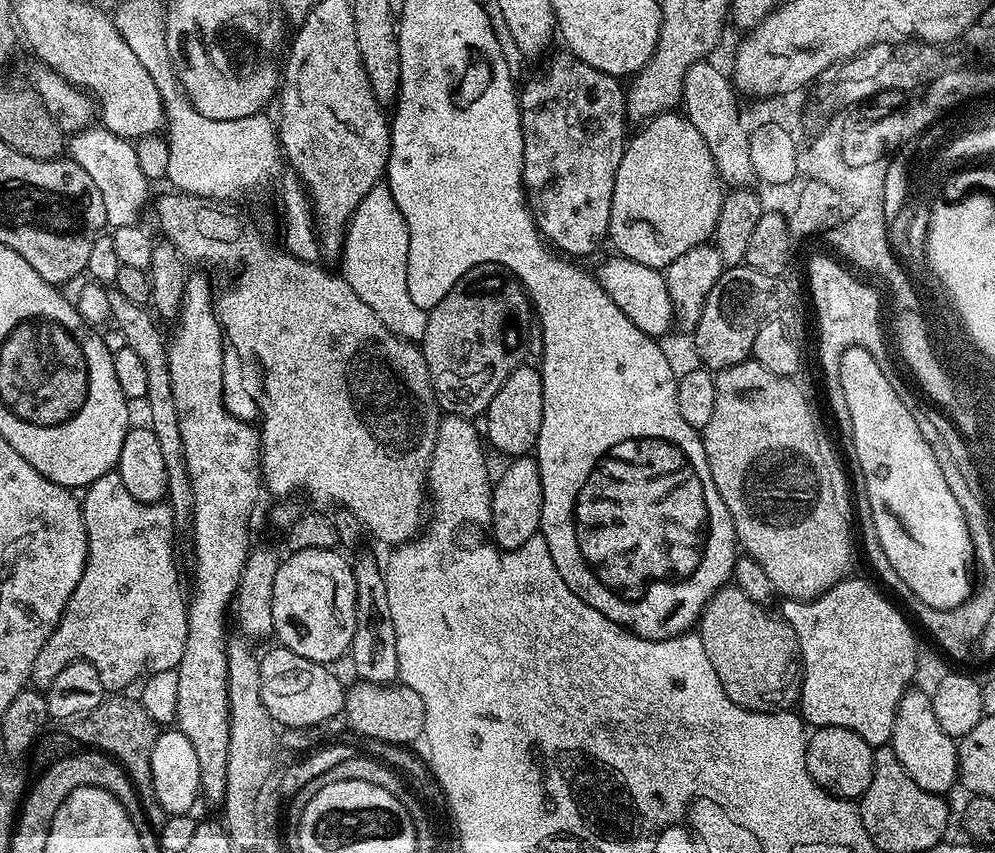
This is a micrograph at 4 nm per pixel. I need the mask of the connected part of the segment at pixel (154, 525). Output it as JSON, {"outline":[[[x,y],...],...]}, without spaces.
{"outline":[[[113,470],[83,489],[82,511],[88,539],[86,566],[82,578],[78,578],[78,586],[74,586],[74,594],[70,594],[66,602],[58,626],[50,634],[46,646],[38,650],[38,658],[34,658],[30,684],[37,690],[47,690],[50,682],[54,682],[70,662],[85,660],[98,670],[104,689],[128,690],[135,680],[140,682],[162,670],[176,669],[182,662],[182,650],[186,650],[188,601],[176,573],[172,508],[167,502],[138,502],[138,498],[126,490],[120,473]]]}

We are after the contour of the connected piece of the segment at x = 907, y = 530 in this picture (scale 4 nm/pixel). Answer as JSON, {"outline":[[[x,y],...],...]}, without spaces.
{"outline":[[[863,346],[846,348],[844,353],[840,355],[842,394],[846,394],[846,406],[850,410],[850,422],[852,423],[852,439],[850,444],[851,447],[856,447],[856,464],[860,467],[861,474],[864,475],[862,488],[868,494],[869,510],[872,515],[874,530],[877,532],[878,542],[882,542],[882,550],[886,550],[886,558],[890,562],[890,566],[894,566],[894,570],[898,570],[898,578],[902,578],[902,582],[906,582],[906,586],[910,586],[912,595],[917,596],[922,602],[926,602],[926,606],[938,608],[958,607],[960,603],[966,602],[974,591],[974,576],[972,580],[972,574],[974,575],[974,559],[970,533],[968,533],[966,528],[962,509],[958,506],[957,500],[954,499],[954,495],[952,495],[950,487],[947,485],[946,478],[943,477],[943,467],[938,464],[933,450],[928,445],[928,438],[919,429],[917,417],[914,415],[914,412],[911,412],[904,405],[903,398],[896,393],[895,386],[888,381],[887,374],[880,369],[880,364],[875,358],[877,357]]]}

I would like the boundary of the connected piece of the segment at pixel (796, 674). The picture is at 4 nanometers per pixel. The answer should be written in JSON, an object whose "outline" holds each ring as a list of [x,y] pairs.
{"outline":[[[725,586],[719,588],[710,599],[708,605],[704,607],[704,612],[698,621],[698,634],[702,638],[702,650],[706,650],[706,658],[710,658],[710,662],[714,666],[714,670],[718,674],[718,682],[722,682],[722,690],[726,690],[726,694],[739,708],[748,708],[752,712],[786,712],[797,707],[800,691],[802,690],[802,682],[804,681],[804,666],[800,662],[800,643],[794,634],[794,630],[789,626],[787,620],[776,616],[765,605],[754,602],[749,595],[744,594],[740,588],[735,586]]]}

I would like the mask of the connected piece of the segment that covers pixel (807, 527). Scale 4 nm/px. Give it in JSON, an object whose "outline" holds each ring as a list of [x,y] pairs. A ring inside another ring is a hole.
{"outline":[[[751,358],[738,365],[717,371],[715,377],[714,414],[702,430],[702,439],[706,458],[710,462],[710,474],[714,478],[714,486],[718,486],[718,494],[734,522],[739,547],[750,559],[756,560],[758,565],[766,570],[767,577],[770,578],[775,591],[781,597],[790,600],[812,600],[833,588],[838,581],[845,579],[849,575],[848,567],[852,564],[852,530],[854,534],[854,528],[851,528],[848,523],[853,523],[854,508],[850,503],[850,492],[848,496],[848,484],[844,481],[844,468],[840,465],[835,450],[832,449],[832,440],[828,437],[827,430],[820,425],[820,420],[816,417],[816,412],[812,409],[807,394],[795,384],[797,382],[795,379],[770,374],[770,370],[766,370],[766,366],[762,366],[757,360]]]}

